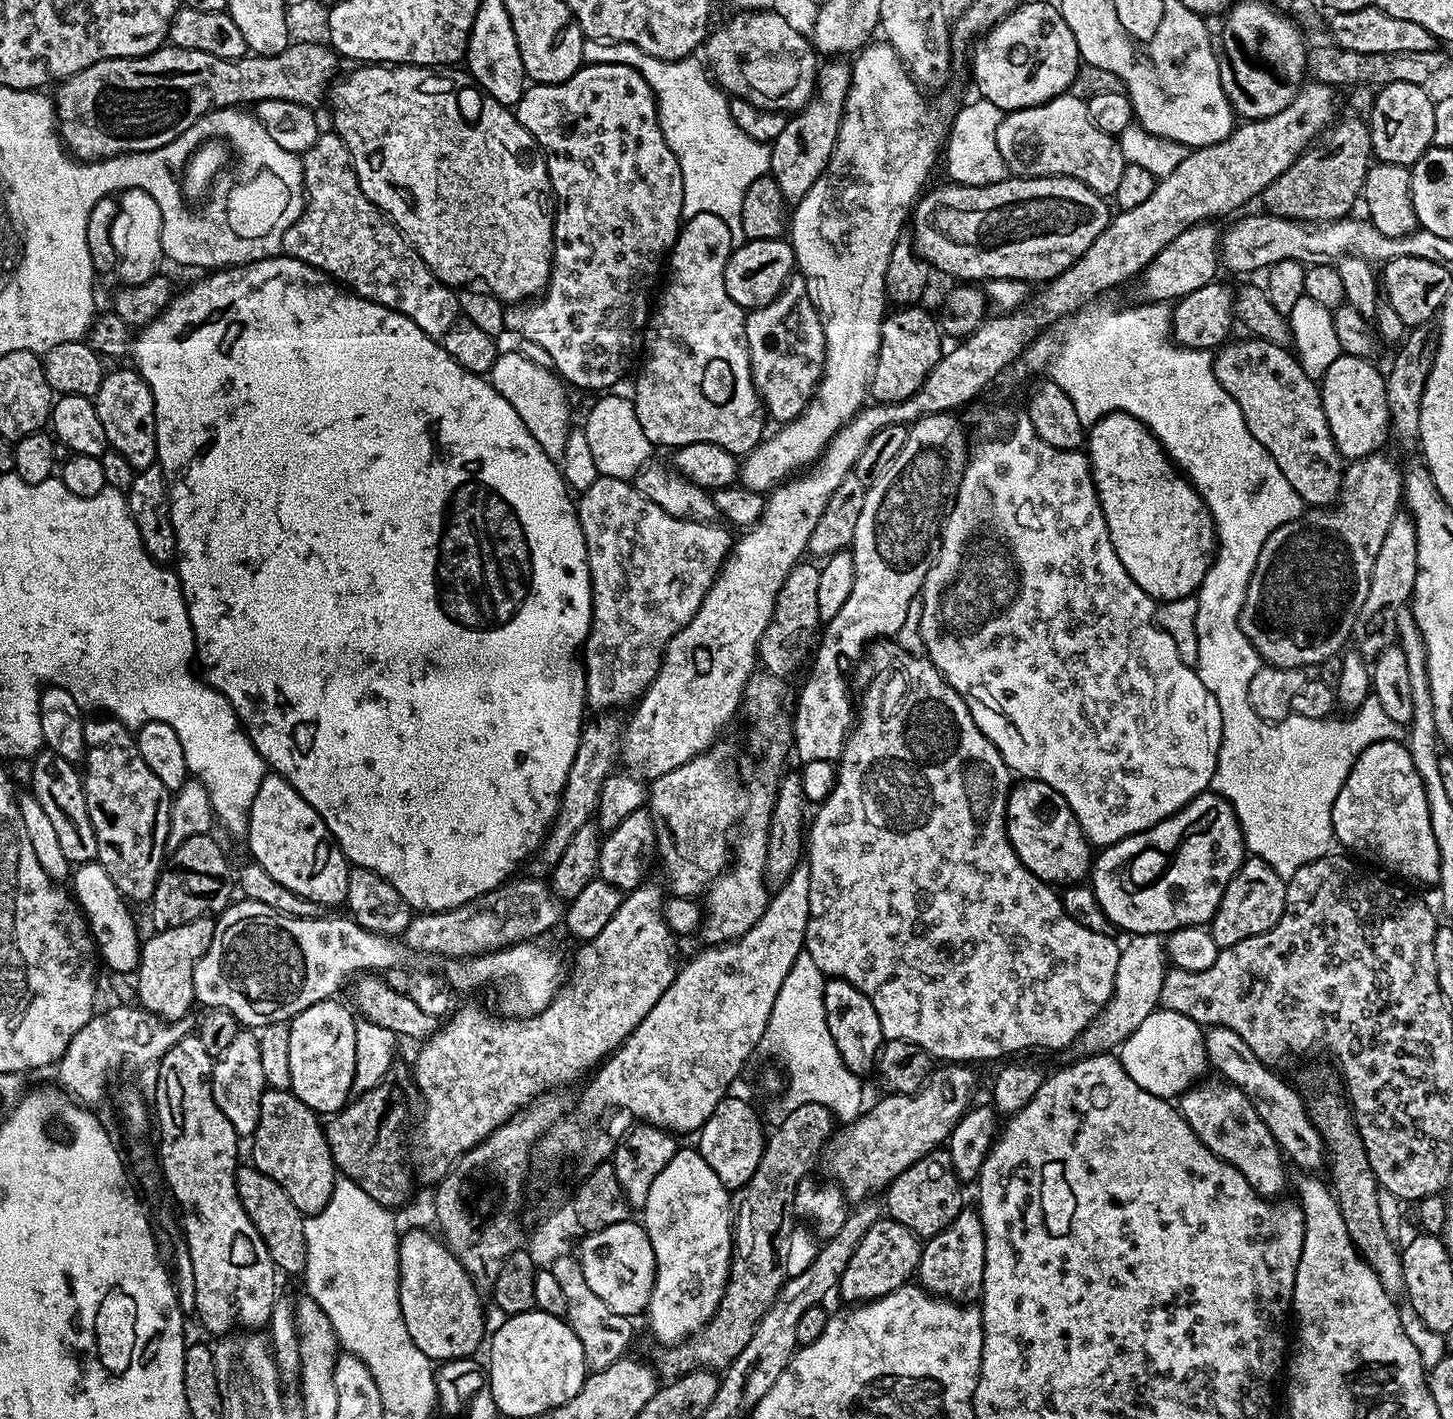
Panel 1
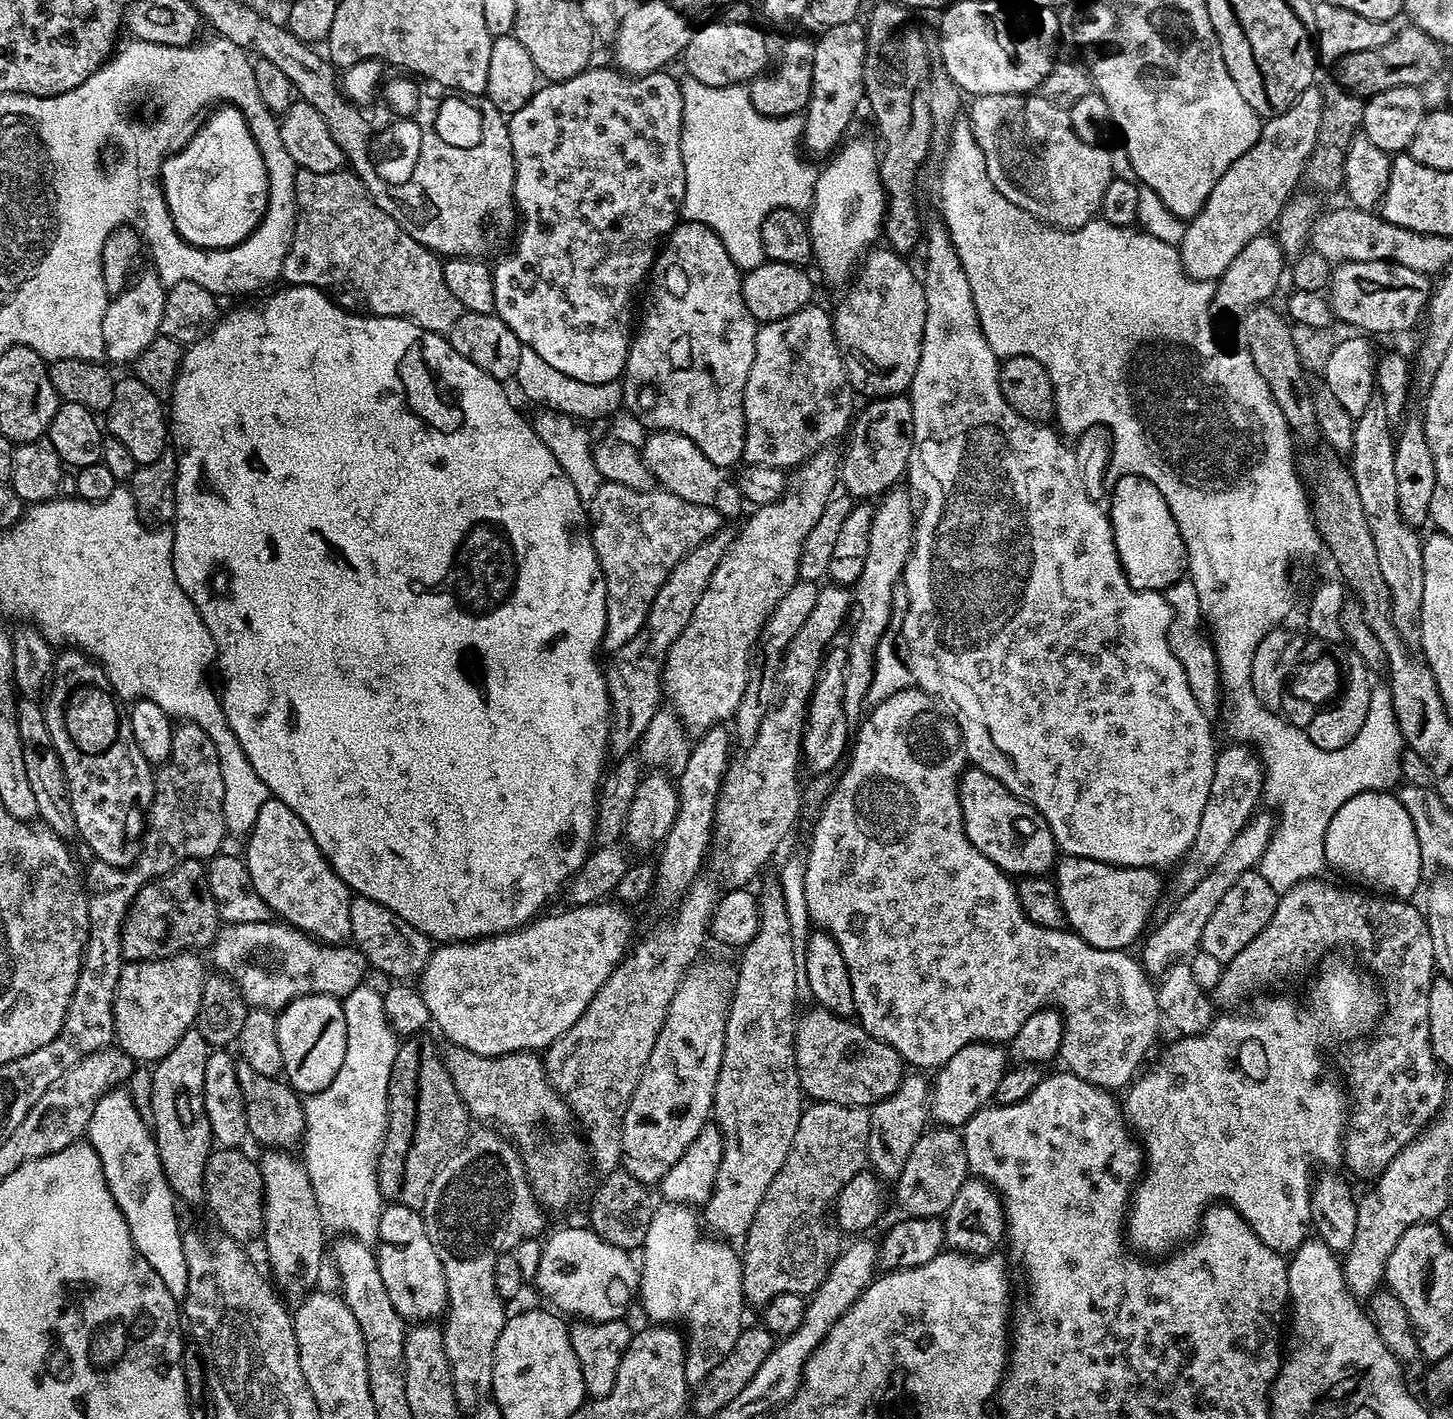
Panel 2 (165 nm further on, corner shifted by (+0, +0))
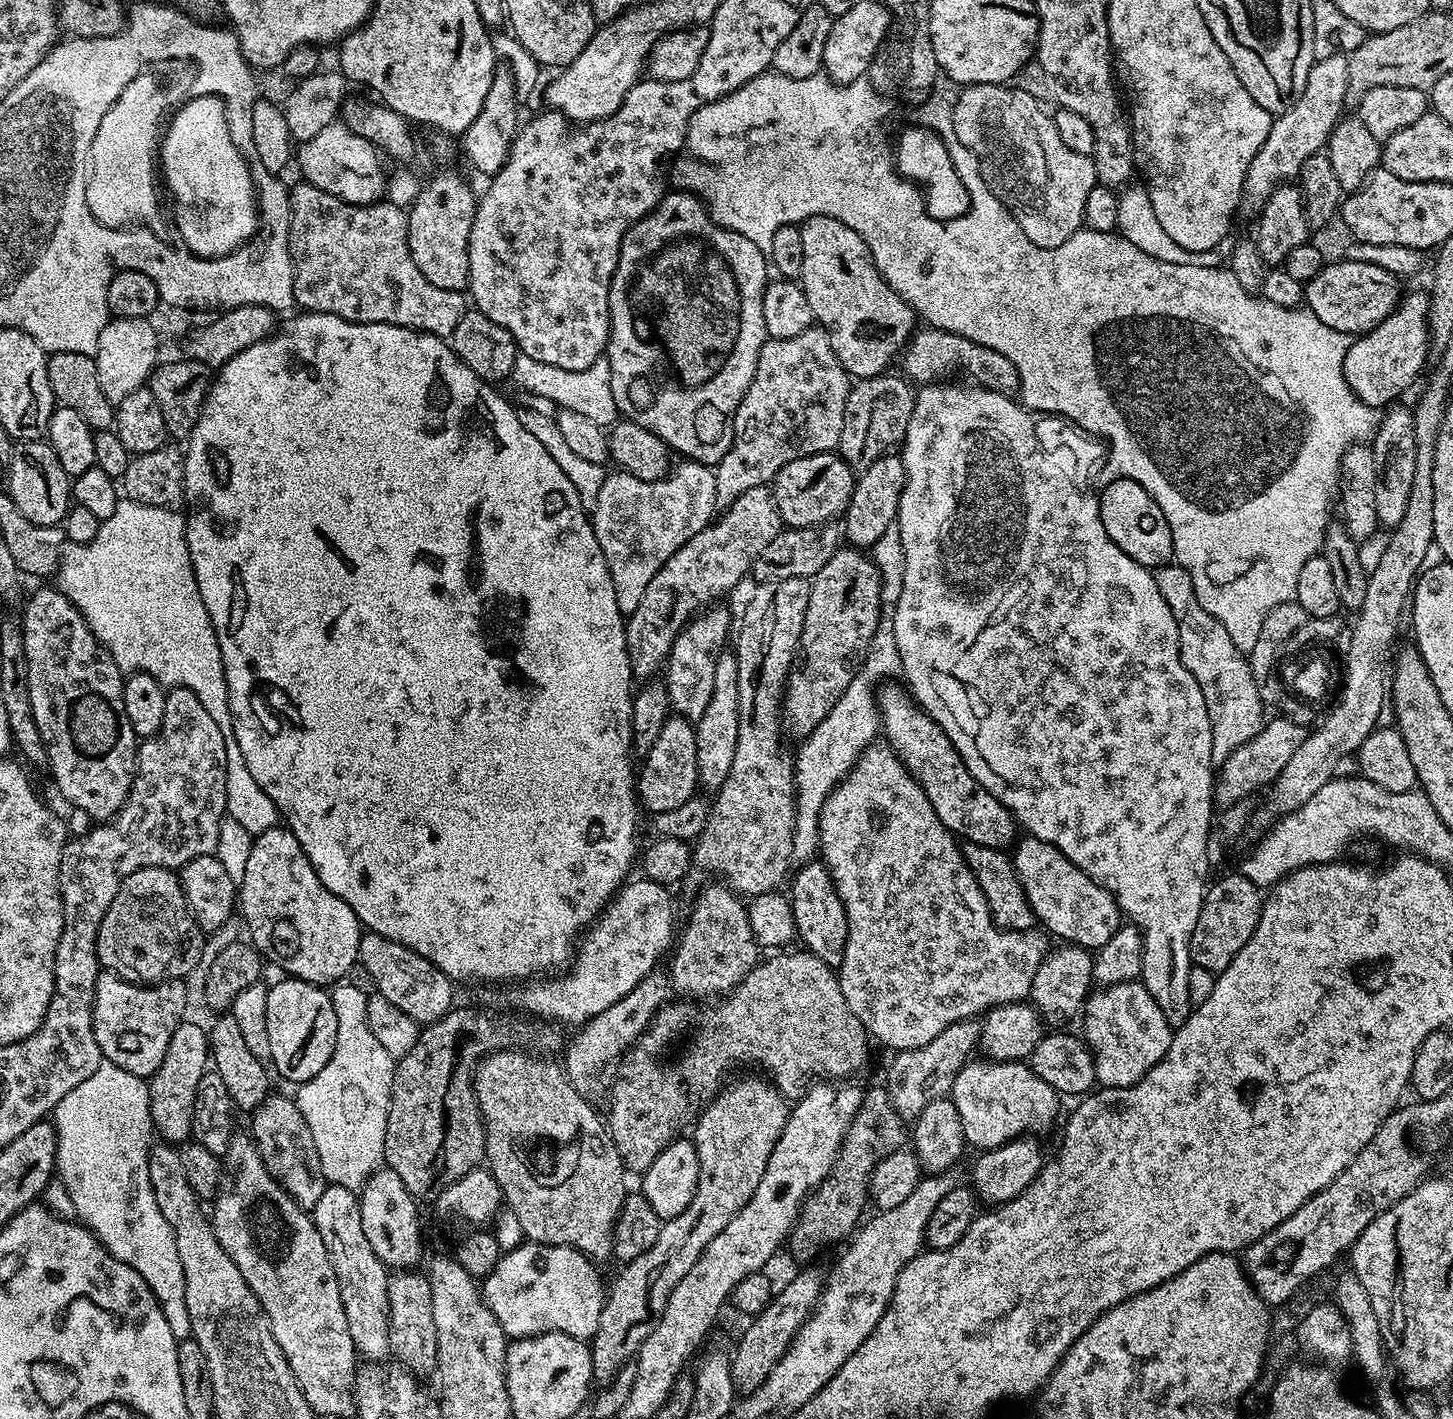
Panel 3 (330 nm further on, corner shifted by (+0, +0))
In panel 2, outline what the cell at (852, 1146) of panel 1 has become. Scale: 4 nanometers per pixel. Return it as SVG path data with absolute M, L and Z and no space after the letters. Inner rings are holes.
M977 1042L962 1046L950 1062L935 1073L930 1084L930 1116L937 1125L959 1129L979 1108L995 1097L1002 1074L1010 1067L1010 1056L999 1043Z

